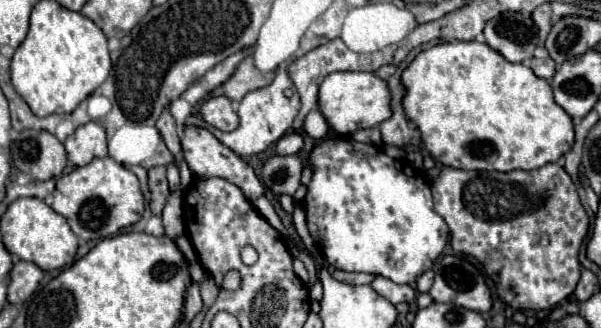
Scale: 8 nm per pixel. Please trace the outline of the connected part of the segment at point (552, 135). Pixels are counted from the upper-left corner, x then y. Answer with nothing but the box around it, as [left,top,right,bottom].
[402,41,574,171]

